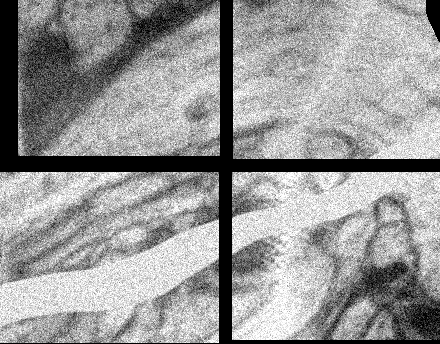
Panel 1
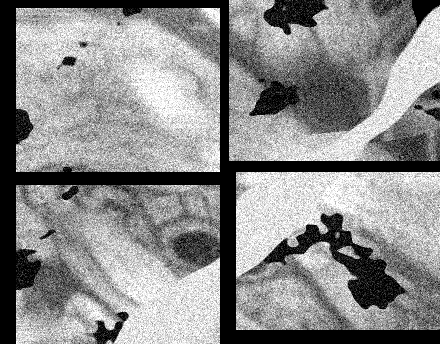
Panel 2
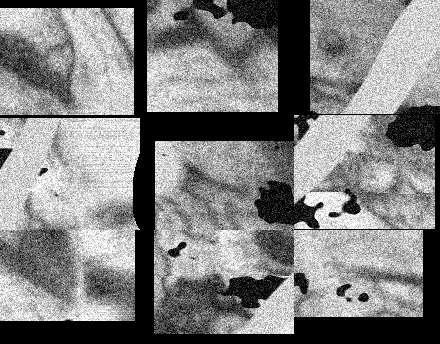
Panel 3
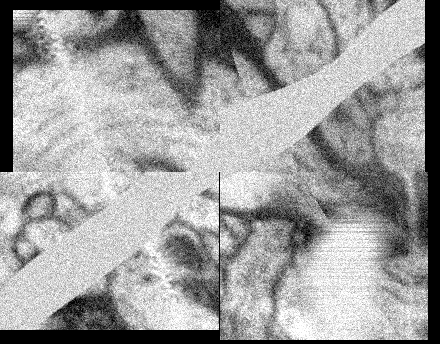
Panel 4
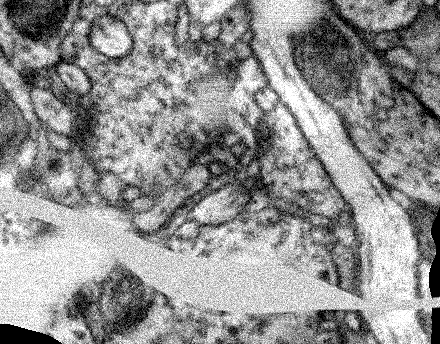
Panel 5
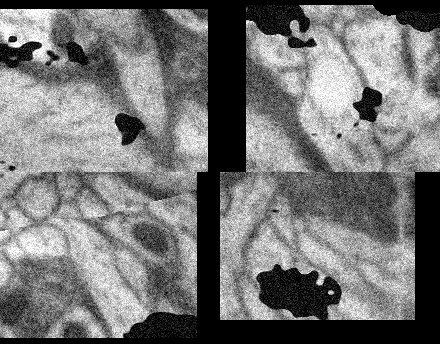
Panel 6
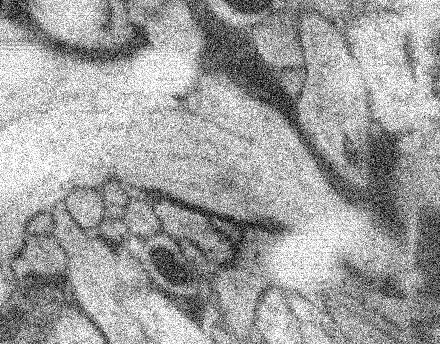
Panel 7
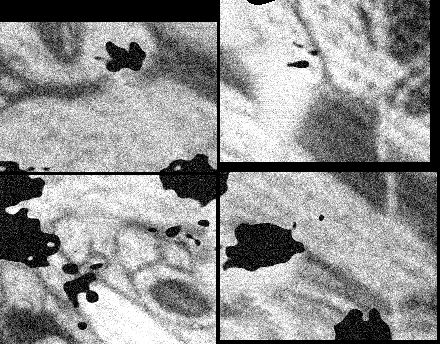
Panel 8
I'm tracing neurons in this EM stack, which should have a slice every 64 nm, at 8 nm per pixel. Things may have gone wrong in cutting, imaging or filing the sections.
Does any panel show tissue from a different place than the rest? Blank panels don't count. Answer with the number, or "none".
5

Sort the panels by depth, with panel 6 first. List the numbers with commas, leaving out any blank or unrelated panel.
6, 4, 7, 3, 1, 8, 2

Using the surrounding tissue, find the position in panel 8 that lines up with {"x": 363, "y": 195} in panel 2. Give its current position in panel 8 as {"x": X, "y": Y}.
{"x": 309, "y": 224}

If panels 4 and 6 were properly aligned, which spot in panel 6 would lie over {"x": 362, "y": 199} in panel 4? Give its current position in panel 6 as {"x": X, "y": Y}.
{"x": 352, "y": 196}

